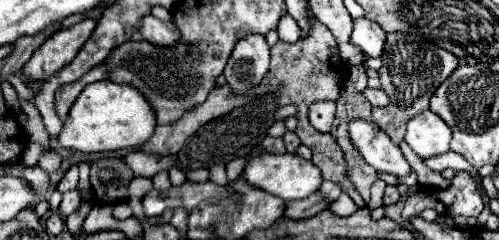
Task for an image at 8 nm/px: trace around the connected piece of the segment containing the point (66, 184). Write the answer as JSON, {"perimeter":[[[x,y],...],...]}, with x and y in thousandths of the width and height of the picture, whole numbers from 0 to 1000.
{"perimeter":[[[148,688],[148,696],[124,738],[124,754],[116,763],[116,796],[120,796],[120,804],[132,804],[132,796],[152,788],[152,771],[156,771],[156,696]]]}

